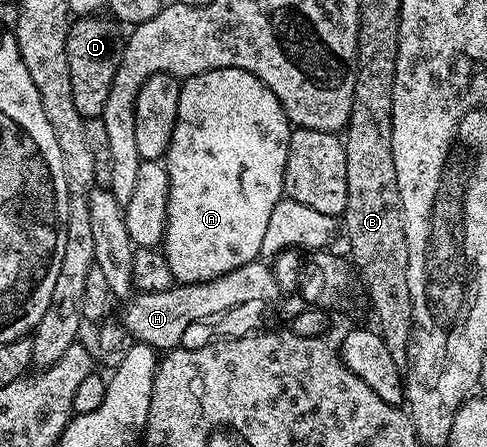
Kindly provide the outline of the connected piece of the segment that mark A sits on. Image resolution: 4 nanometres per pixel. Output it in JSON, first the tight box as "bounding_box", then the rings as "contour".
{"bounding_box":[162,68,293,284],"contour":[[[212,68],[209,72],[199,72],[197,76],[189,76],[183,81],[178,102],[176,125],[172,131],[172,141],[168,143],[166,167],[168,170],[168,217],[164,223],[164,239],[162,251],[166,262],[170,264],[173,281],[181,284],[201,284],[214,278],[222,278],[222,274],[230,274],[230,270],[238,270],[238,266],[259,261],[261,259],[262,237],[266,234],[266,225],[270,223],[270,213],[284,196],[284,171],[286,170],[286,154],[288,139],[293,129],[280,99],[267,88],[254,74],[241,68]]]}

